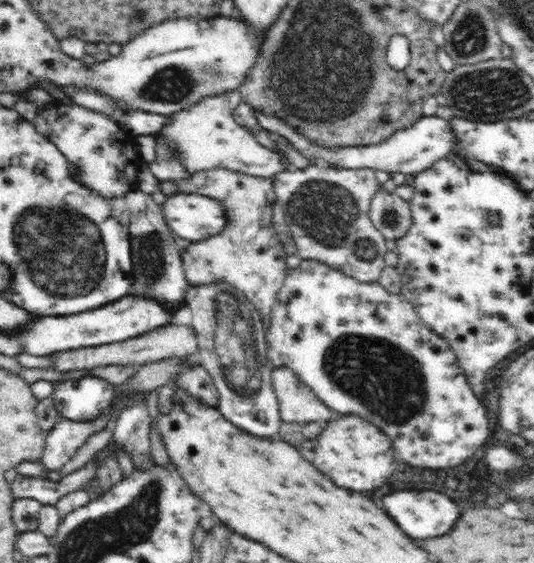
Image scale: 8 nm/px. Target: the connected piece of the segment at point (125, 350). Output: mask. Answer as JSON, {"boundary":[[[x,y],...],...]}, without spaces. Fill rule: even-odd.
{"boundary":[[[173,322],[168,323],[164,327],[152,329],[152,331],[147,331],[142,335],[127,339],[126,341],[54,352],[52,354],[52,357],[54,357],[52,367],[56,371],[60,371],[60,373],[74,371],[75,369],[94,369],[95,367],[104,367],[106,365],[134,364],[139,367],[145,363],[171,357],[197,357],[198,351],[197,337],[193,328]]]}

